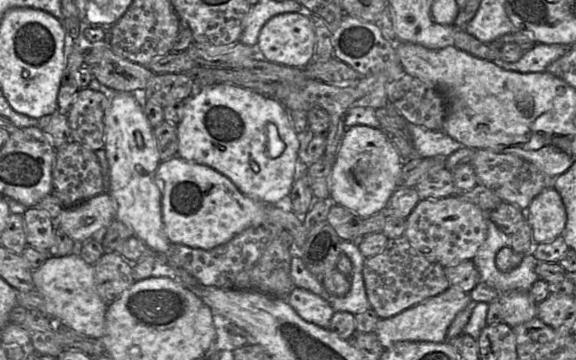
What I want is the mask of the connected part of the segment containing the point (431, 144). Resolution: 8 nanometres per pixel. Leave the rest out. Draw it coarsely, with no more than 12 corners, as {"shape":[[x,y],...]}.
{"shape":[[407,122],[418,156],[448,157],[464,147],[442,130]]}

